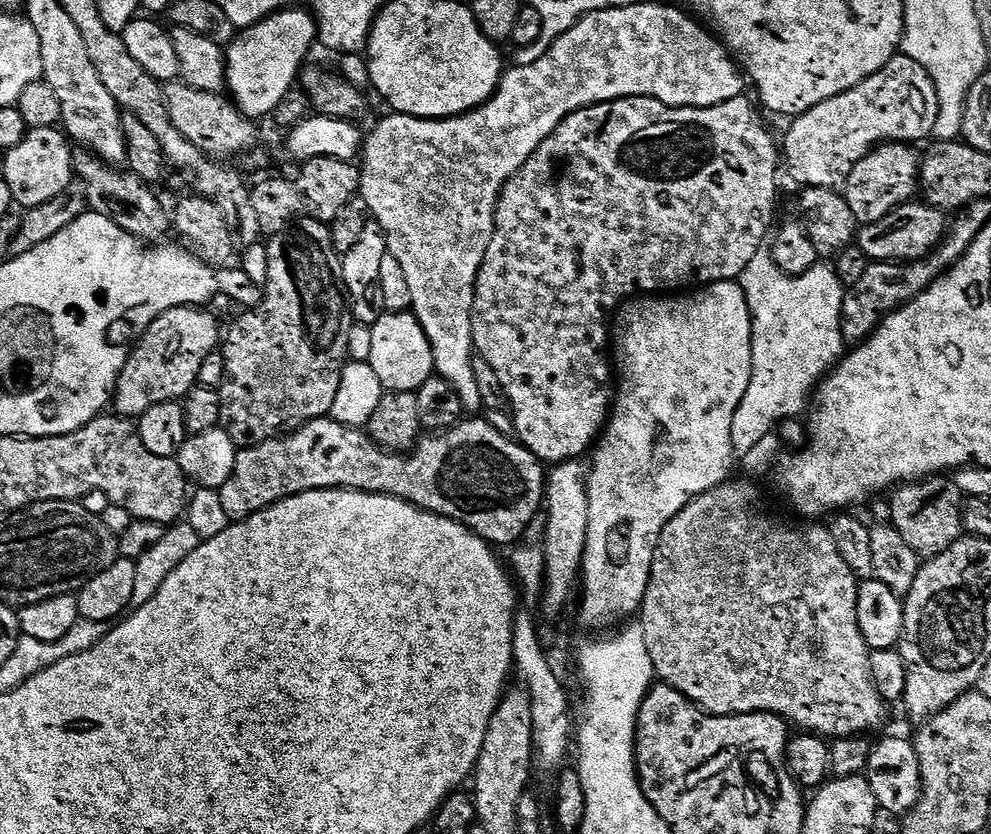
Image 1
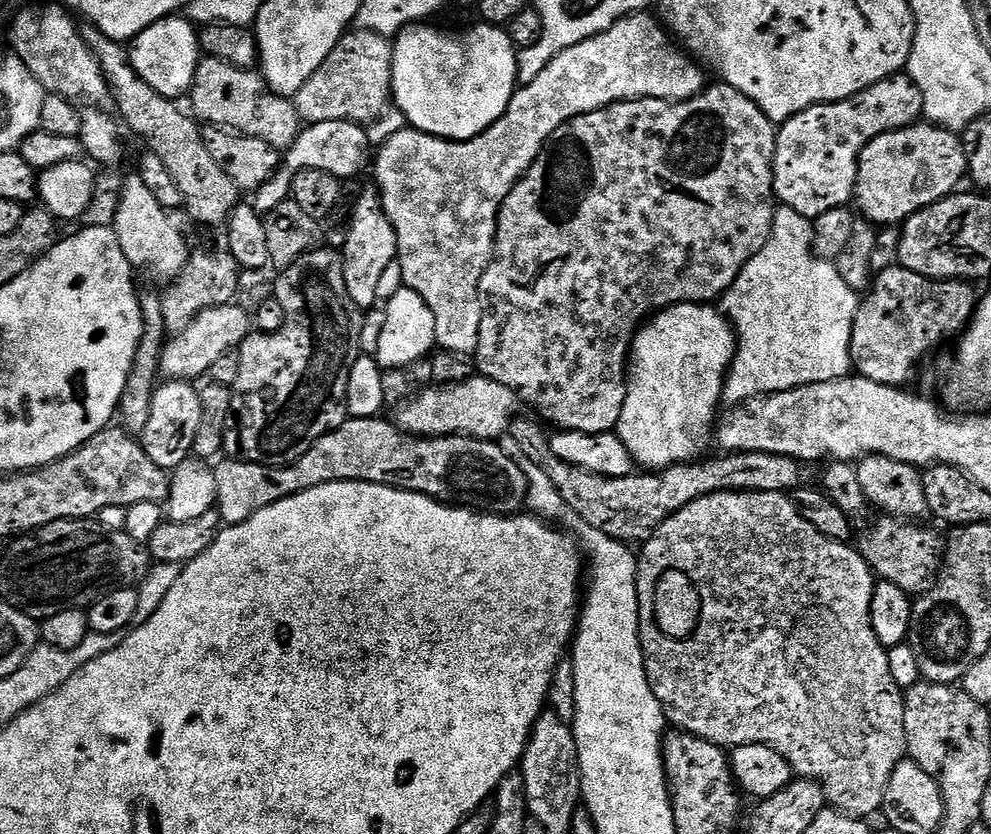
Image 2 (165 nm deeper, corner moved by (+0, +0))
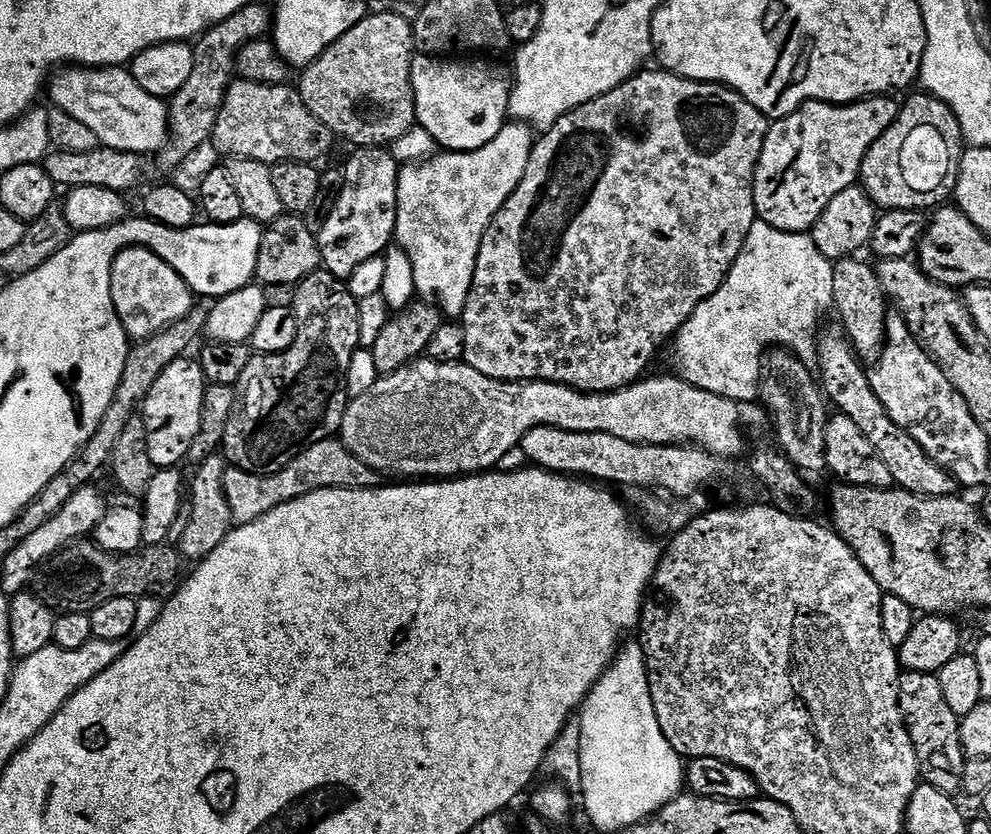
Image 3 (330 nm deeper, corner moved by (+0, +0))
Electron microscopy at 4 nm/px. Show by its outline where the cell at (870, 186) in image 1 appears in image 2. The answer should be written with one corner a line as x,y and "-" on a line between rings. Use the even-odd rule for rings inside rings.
917,122
893,132
883,132
881,136
875,136
862,150
856,175
854,204
855,207
860,207
860,212
864,215
861,217
873,225
900,226
926,206
953,195
961,187
960,179
965,179
967,170
968,163
963,139
948,128
940,128
936,124
927,122

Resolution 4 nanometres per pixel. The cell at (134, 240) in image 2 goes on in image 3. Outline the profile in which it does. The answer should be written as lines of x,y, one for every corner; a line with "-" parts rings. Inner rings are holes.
135,247
124,248
115,257
114,266
112,267
112,285
110,294
114,298
114,310
124,327
124,333
128,336
129,341
139,342
158,334
164,328
170,327
174,322
186,318
194,306
194,293
188,288
186,282
174,270
170,268
158,256
148,248

